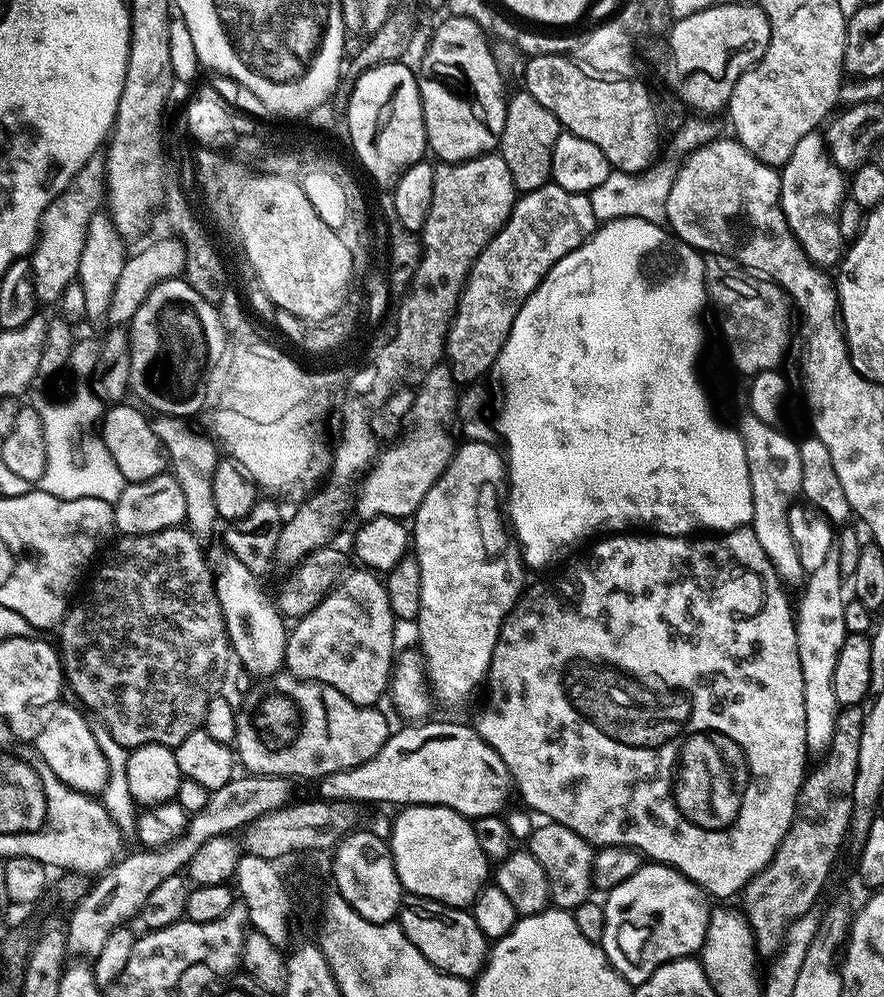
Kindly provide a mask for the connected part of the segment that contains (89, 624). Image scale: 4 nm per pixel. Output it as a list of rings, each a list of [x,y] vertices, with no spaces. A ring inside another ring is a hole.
[[[187,527],[167,528],[166,530],[158,530],[154,534],[120,536],[117,541],[117,544],[112,548],[112,553],[105,558],[104,565],[93,574],[92,581],[88,584],[88,593],[80,601],[77,599],[69,607],[68,611],[64,613],[63,620],[58,625],[60,640],[64,643],[62,646],[59,645],[58,648],[60,667],[64,669],[64,678],[70,692],[72,688],[73,694],[81,700],[79,703],[93,717],[96,715],[95,719],[104,724],[106,730],[110,730],[110,734],[114,734],[114,742],[118,742],[123,748],[129,750],[147,744],[161,744],[174,750],[179,744],[186,742],[186,738],[190,738],[190,734],[203,729],[206,706],[210,706],[212,697],[221,691],[222,685],[230,672],[228,660],[233,659],[232,647],[228,644],[226,622],[222,618],[222,606],[216,597],[216,582],[212,578],[211,568],[208,567],[208,557],[205,549],[203,547],[200,549],[201,541]],[[88,643],[96,645],[93,648],[79,648],[76,645]]]

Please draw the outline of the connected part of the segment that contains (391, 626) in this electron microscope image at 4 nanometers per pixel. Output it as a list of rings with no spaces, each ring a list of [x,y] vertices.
[[[371,570],[359,571],[349,571],[341,576],[336,587],[322,598],[322,602],[318,602],[318,606],[314,606],[314,610],[310,610],[310,614],[291,625],[284,663],[287,671],[300,680],[313,680],[325,684],[338,690],[338,694],[350,698],[350,702],[372,706],[377,703],[376,699],[383,692],[385,695],[390,688],[392,665],[398,652],[398,619],[392,613],[385,581]]]

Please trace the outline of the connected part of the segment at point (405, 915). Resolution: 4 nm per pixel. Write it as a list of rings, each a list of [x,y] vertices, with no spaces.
[[[408,894],[403,897],[398,923],[406,938],[422,950],[422,958],[426,958],[426,962],[433,964],[438,971],[471,981],[484,969],[490,942],[482,930],[478,930],[478,922],[474,922],[471,911]]]

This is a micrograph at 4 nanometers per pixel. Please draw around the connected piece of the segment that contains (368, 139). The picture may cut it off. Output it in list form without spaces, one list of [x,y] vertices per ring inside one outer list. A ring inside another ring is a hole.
[[[397,62],[394,64],[379,64],[370,70],[363,72],[356,80],[355,86],[352,88],[352,93],[348,99],[348,111],[346,113],[346,121],[348,120],[348,136],[352,139],[350,148],[356,151],[356,156],[360,159],[360,164],[377,180],[380,184],[388,184],[387,186],[395,185],[398,178],[402,178],[402,174],[406,174],[406,170],[410,170],[410,166],[414,166],[419,160],[425,159],[426,153],[429,151],[428,139],[426,138],[426,126],[424,125],[424,115],[422,114],[422,102],[420,101],[420,81],[417,73],[412,73],[407,68],[407,63]]]

